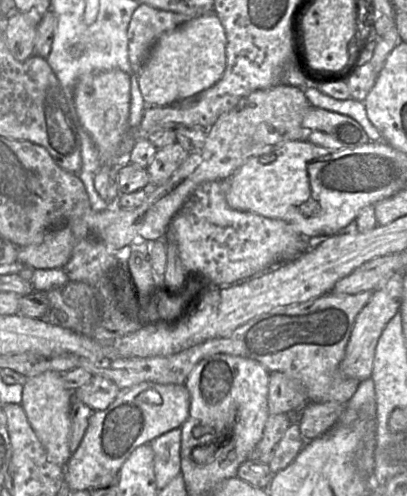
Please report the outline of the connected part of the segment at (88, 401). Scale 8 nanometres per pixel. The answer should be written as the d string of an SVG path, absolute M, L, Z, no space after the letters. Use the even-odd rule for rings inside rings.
M94 376L89 383L73 391L72 398L78 399L96 412L108 408L119 392L120 389L112 381Z

